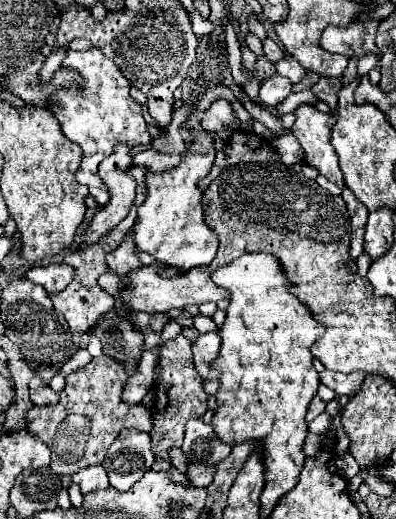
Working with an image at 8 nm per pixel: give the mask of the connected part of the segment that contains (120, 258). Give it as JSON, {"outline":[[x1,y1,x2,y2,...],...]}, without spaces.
{"outline":[[132,233,124,239,124,245,120,245,120,249,108,253,106,257,106,265,110,271,114,271,118,275,118,279,122,281,122,285,128,285,128,273,134,269,140,269,142,263,136,257,136,245,132,245]]}

